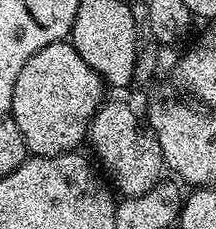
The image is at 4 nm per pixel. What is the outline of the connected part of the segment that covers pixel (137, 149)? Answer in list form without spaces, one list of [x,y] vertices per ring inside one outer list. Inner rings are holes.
[[[120,100],[114,101],[113,104],[111,102],[101,104],[88,128],[86,140],[89,145],[92,143],[98,164],[100,159],[99,167],[101,169],[104,167],[112,175],[111,183],[121,197],[146,194],[146,190],[161,183],[163,176],[160,175],[165,175],[166,165],[156,135],[146,127],[141,117],[140,120],[136,117],[136,112],[130,105],[123,104]]]

